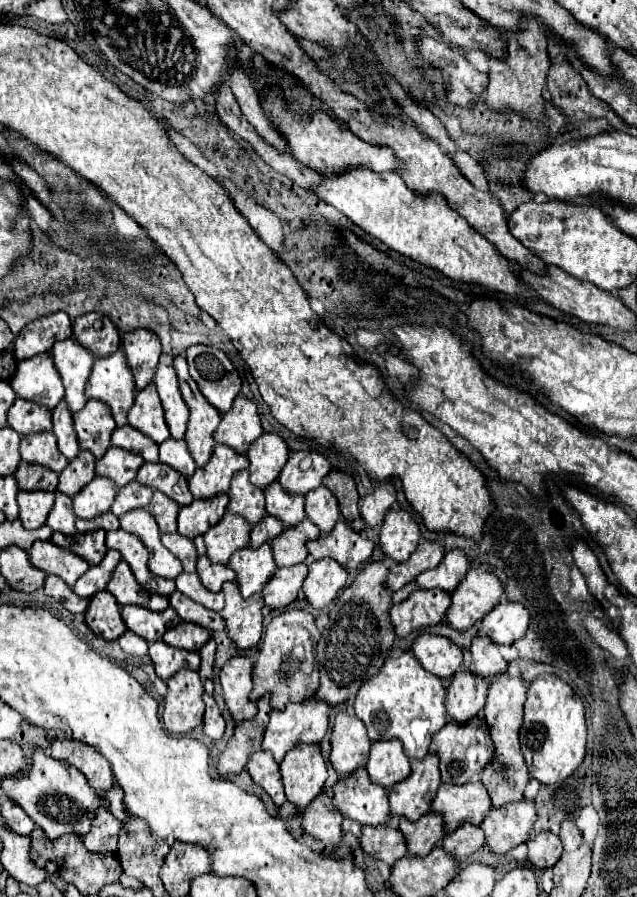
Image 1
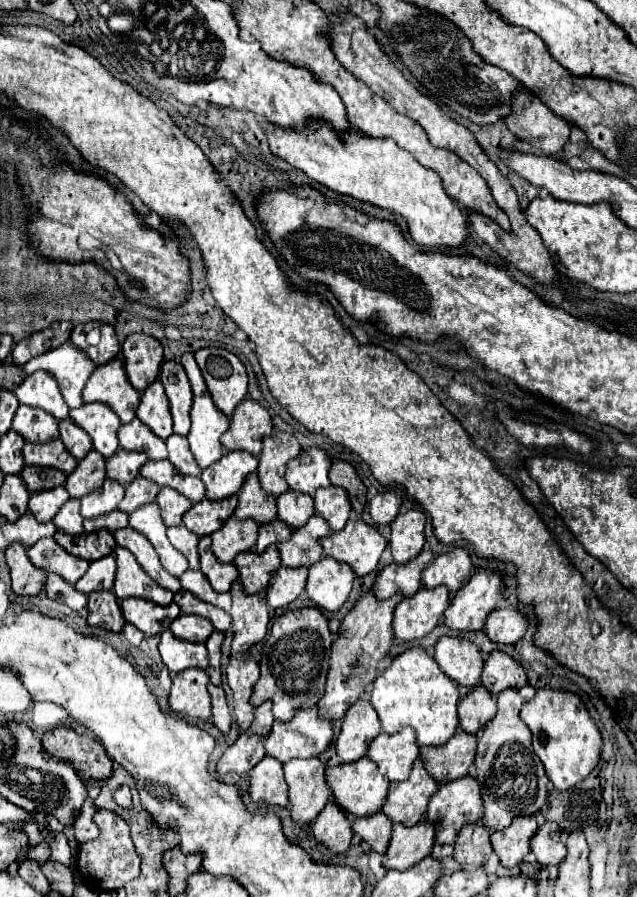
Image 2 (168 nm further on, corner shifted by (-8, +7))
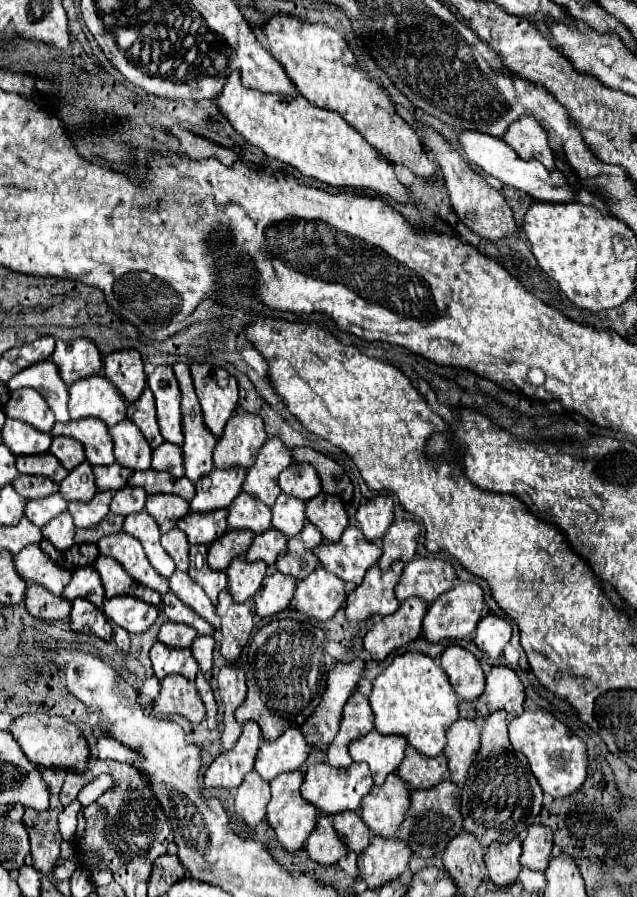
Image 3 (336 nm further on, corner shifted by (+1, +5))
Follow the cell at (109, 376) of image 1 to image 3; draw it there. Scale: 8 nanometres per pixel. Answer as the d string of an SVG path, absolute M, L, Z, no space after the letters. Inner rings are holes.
M94 375L70 385L68 411L72 421L96 417L112 427L126 419L126 401L104 375Z

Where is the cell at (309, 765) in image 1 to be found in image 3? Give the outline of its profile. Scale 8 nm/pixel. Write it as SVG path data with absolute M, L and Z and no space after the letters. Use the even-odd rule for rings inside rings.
M300 771L282 773L282 775L278 775L274 781L270 781L272 799L270 799L270 805L268 805L266 821L268 821L268 825L276 831L278 843L280 843L288 853L296 853L298 849L304 847L308 835L310 835L312 829L316 827L316 817L318 817L318 809L300 797L300 785L302 785L302 781L304 781L304 779L302 779L302 773L300 773Z

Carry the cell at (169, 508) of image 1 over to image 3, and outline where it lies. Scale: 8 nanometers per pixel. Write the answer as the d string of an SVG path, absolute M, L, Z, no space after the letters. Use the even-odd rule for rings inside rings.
M148 495L146 511L154 517L162 533L168 533L176 527L176 523L190 513L190 503L178 495Z

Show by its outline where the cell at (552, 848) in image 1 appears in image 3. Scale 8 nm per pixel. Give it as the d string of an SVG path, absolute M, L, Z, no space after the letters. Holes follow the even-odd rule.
M530 825L526 829L526 837L522 839L522 867L544 873L550 861L552 851L552 831L544 825Z

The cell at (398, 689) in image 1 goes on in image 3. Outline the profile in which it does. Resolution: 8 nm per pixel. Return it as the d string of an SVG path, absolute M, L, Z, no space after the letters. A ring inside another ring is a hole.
M406 651L376 677L372 683L370 705L376 715L376 731L382 735L404 735L408 745L426 757L436 757L446 747L448 727L460 719L458 695L454 693L444 669L420 651Z

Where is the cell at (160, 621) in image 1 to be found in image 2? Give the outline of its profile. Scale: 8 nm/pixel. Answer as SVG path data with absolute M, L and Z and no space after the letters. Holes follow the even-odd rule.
M123 599L121 611L125 619L141 629L147 637L163 633L181 615L181 609L175 603L161 607L147 599Z

